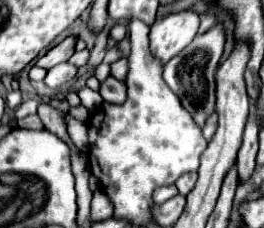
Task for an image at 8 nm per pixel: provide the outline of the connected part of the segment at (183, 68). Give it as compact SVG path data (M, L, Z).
M222 26L210 28L204 36L196 36L192 44L188 44L182 54L172 58L164 66L164 82L174 90L174 94L180 98L180 104L192 114L192 120L204 128L206 118L216 110L216 68L218 60L224 52L224 30Z

